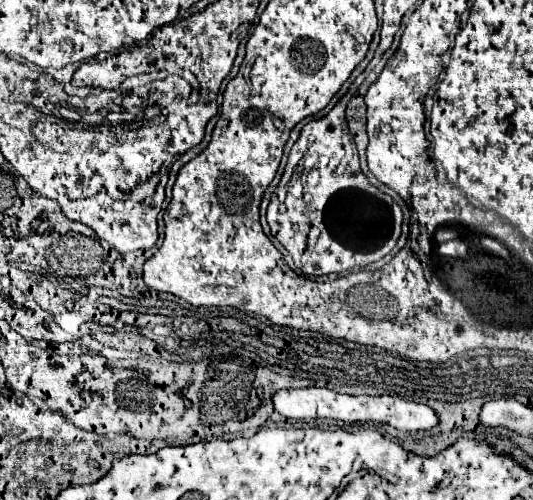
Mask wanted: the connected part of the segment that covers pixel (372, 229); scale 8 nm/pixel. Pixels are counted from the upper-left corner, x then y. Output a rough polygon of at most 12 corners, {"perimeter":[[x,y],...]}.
{"perimeter":[[344,99],[304,125],[266,219],[304,275],[382,259],[402,209]]}

